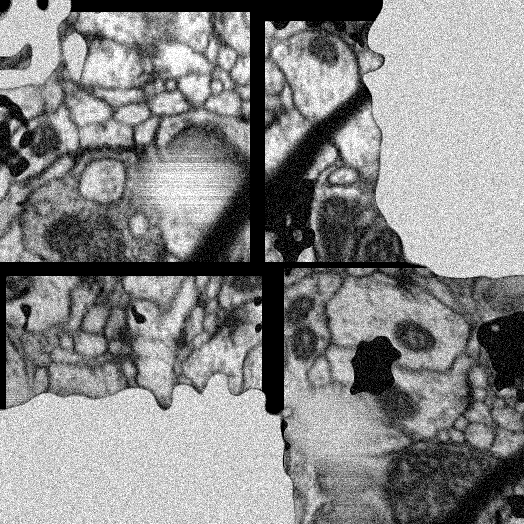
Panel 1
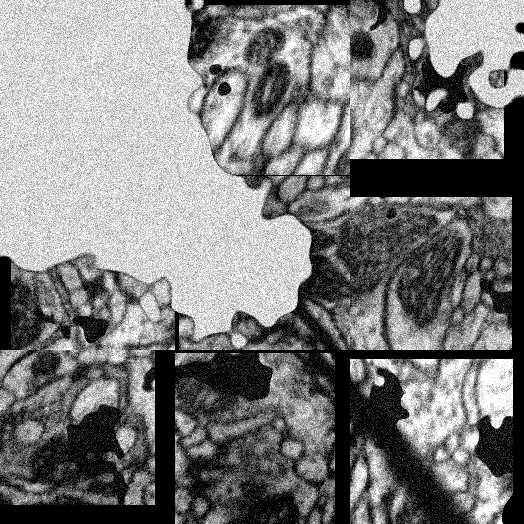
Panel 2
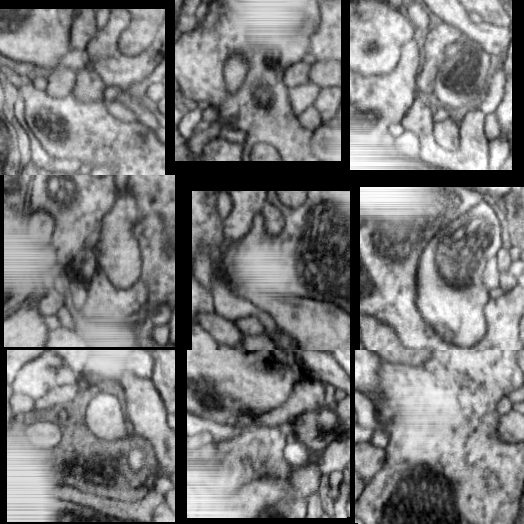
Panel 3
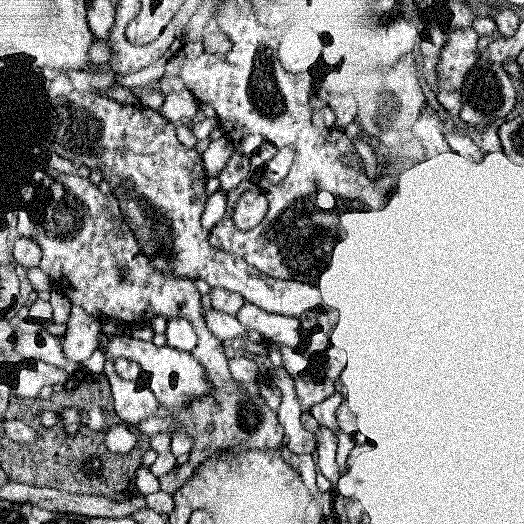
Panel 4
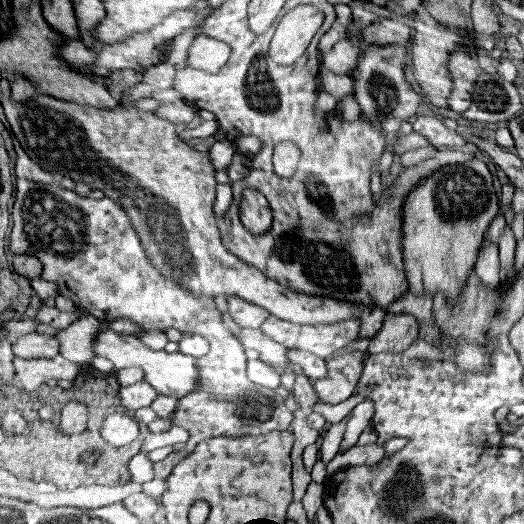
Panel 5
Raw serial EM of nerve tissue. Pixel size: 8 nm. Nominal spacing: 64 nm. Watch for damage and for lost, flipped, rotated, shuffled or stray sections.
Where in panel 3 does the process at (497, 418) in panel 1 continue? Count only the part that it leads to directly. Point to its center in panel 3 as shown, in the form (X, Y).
(447, 132)

